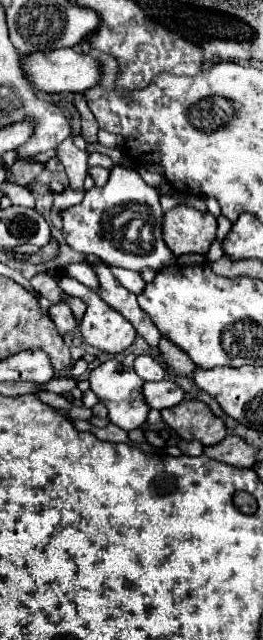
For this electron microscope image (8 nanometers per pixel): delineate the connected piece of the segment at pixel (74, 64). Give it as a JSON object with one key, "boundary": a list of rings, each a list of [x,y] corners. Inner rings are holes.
{"boundary":[[[57,49],[57,51],[37,51],[23,61],[23,71],[31,79],[31,83],[45,93],[83,93],[101,81],[101,65],[89,55],[77,53],[75,49]]]}

